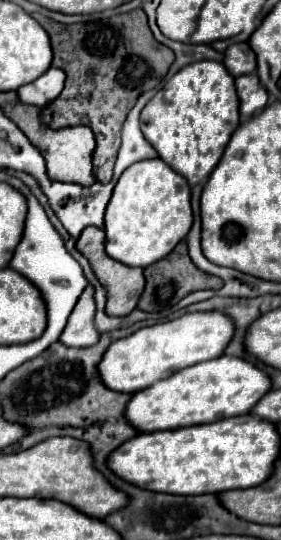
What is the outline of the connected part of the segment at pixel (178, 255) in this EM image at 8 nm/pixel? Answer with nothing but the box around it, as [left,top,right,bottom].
[137,241,223,311]

